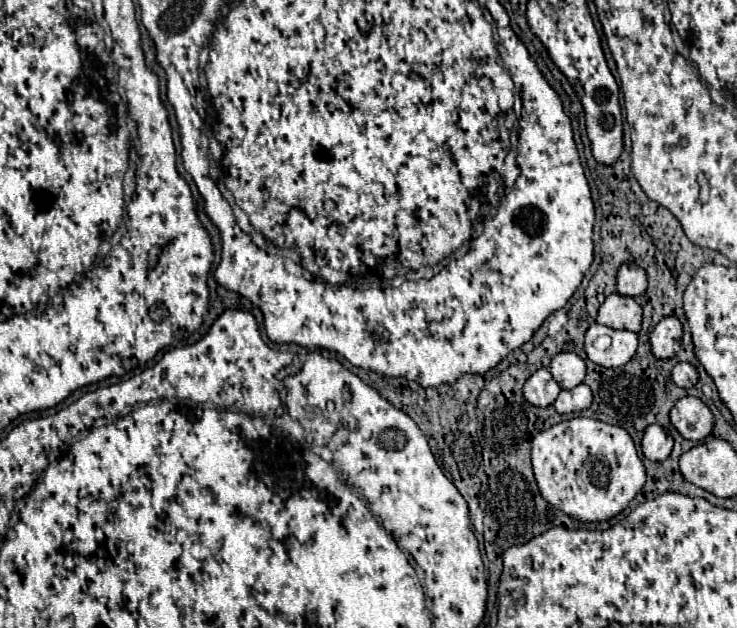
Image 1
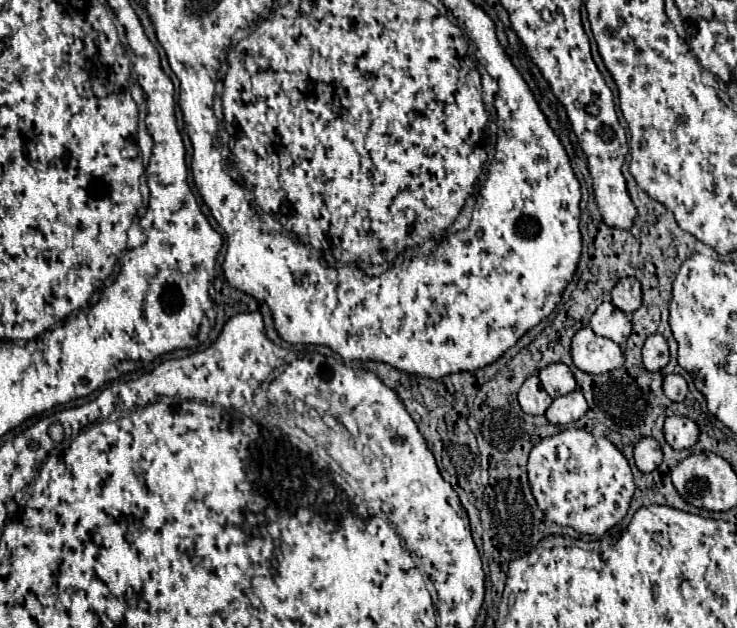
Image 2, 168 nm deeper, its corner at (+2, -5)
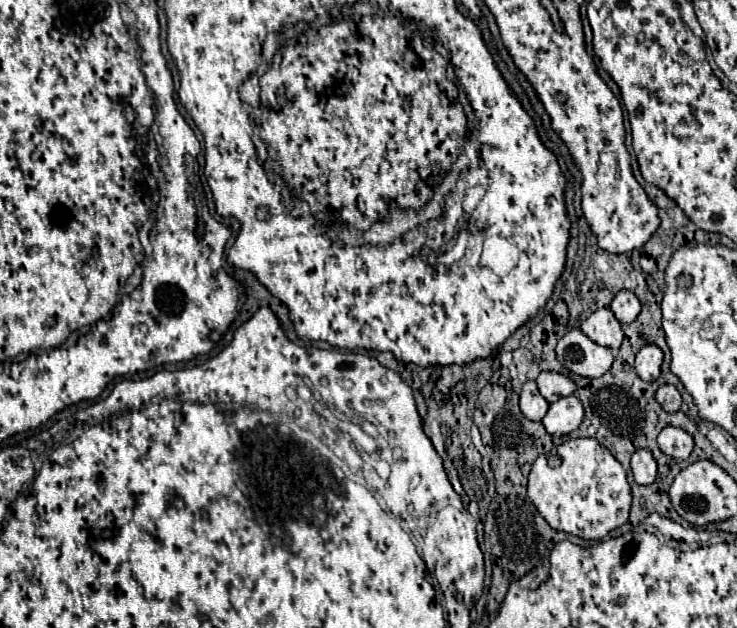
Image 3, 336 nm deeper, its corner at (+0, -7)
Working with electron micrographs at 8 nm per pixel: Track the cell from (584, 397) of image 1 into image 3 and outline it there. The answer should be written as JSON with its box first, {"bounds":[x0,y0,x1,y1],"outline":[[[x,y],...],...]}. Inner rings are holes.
{"bounds":[542,395,584,437],"outline":[[[570,395],[570,397],[558,399],[556,403],[550,405],[548,413],[542,419],[542,425],[552,437],[564,437],[564,435],[570,435],[572,431],[576,431],[580,427],[582,419],[584,419],[582,403],[578,401],[578,397]]]}

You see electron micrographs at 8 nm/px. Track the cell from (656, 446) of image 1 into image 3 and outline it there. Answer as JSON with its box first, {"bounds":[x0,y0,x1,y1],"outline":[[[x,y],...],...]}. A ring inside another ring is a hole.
{"bounds":[630,449,656,485],"outline":[[[638,449],[632,459],[630,459],[630,467],[632,467],[632,475],[634,475],[634,481],[638,485],[650,485],[654,483],[656,479],[656,461],[652,457],[650,451],[646,449]]]}

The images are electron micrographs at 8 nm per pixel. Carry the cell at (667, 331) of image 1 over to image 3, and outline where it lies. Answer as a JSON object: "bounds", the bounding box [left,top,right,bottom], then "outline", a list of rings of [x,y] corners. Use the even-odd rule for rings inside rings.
{"bounds":[634,345,662,381],"outline":[[[644,345],[638,353],[636,353],[636,361],[634,361],[634,369],[638,373],[640,379],[644,381],[656,381],[660,375],[660,365],[662,365],[662,351],[656,345]]]}

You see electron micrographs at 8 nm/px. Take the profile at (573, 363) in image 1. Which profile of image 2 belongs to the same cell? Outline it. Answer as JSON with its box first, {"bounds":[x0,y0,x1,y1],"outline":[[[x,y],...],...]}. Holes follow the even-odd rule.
{"bounds":[540,363,576,397],"outline":[[[552,363],[546,369],[540,371],[542,387],[548,391],[550,397],[562,397],[566,393],[572,393],[576,389],[574,373],[564,363]]]}

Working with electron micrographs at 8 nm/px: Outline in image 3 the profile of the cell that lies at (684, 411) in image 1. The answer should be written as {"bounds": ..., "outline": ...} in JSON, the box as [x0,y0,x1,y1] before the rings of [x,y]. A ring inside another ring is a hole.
{"bounds":[658,427,694,459],"outline":[[[664,427],[658,435],[658,447],[672,459],[688,459],[694,449],[694,441],[680,427]]]}

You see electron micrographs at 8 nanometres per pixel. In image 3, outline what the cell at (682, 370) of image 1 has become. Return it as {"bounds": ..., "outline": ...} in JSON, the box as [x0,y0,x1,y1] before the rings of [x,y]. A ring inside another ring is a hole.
{"bounds":[656,385,682,413],"outline":[[[662,385],[662,387],[658,387],[658,391],[656,391],[656,401],[660,403],[660,407],[664,407],[664,411],[668,411],[668,413],[676,413],[678,409],[680,409],[680,405],[682,405],[682,397],[680,397],[680,393],[678,393],[678,389],[674,387],[674,385]]]}

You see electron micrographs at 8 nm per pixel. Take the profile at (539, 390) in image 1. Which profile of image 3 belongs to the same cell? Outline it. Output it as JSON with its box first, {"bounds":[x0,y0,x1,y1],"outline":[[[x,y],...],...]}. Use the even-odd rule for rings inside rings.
{"bounds":[520,381,548,421],"outline":[[[526,381],[520,391],[520,409],[526,419],[540,421],[548,411],[548,401],[538,393],[536,381]]]}

